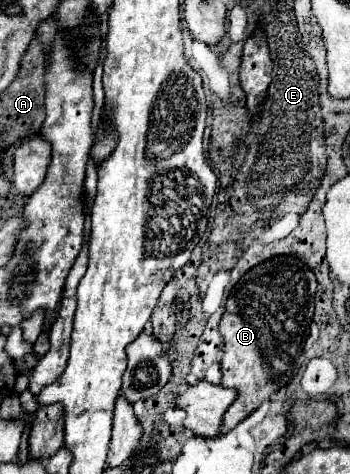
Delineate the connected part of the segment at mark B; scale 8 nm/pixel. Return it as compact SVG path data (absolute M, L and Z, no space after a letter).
M278 256L252 268L232 288L220 322L220 332L224 336L220 368L222 386L234 388L238 398L224 414L220 436L258 410L274 390L286 386L296 374L304 342L310 334L314 296L316 276L302 260L290 256Z

